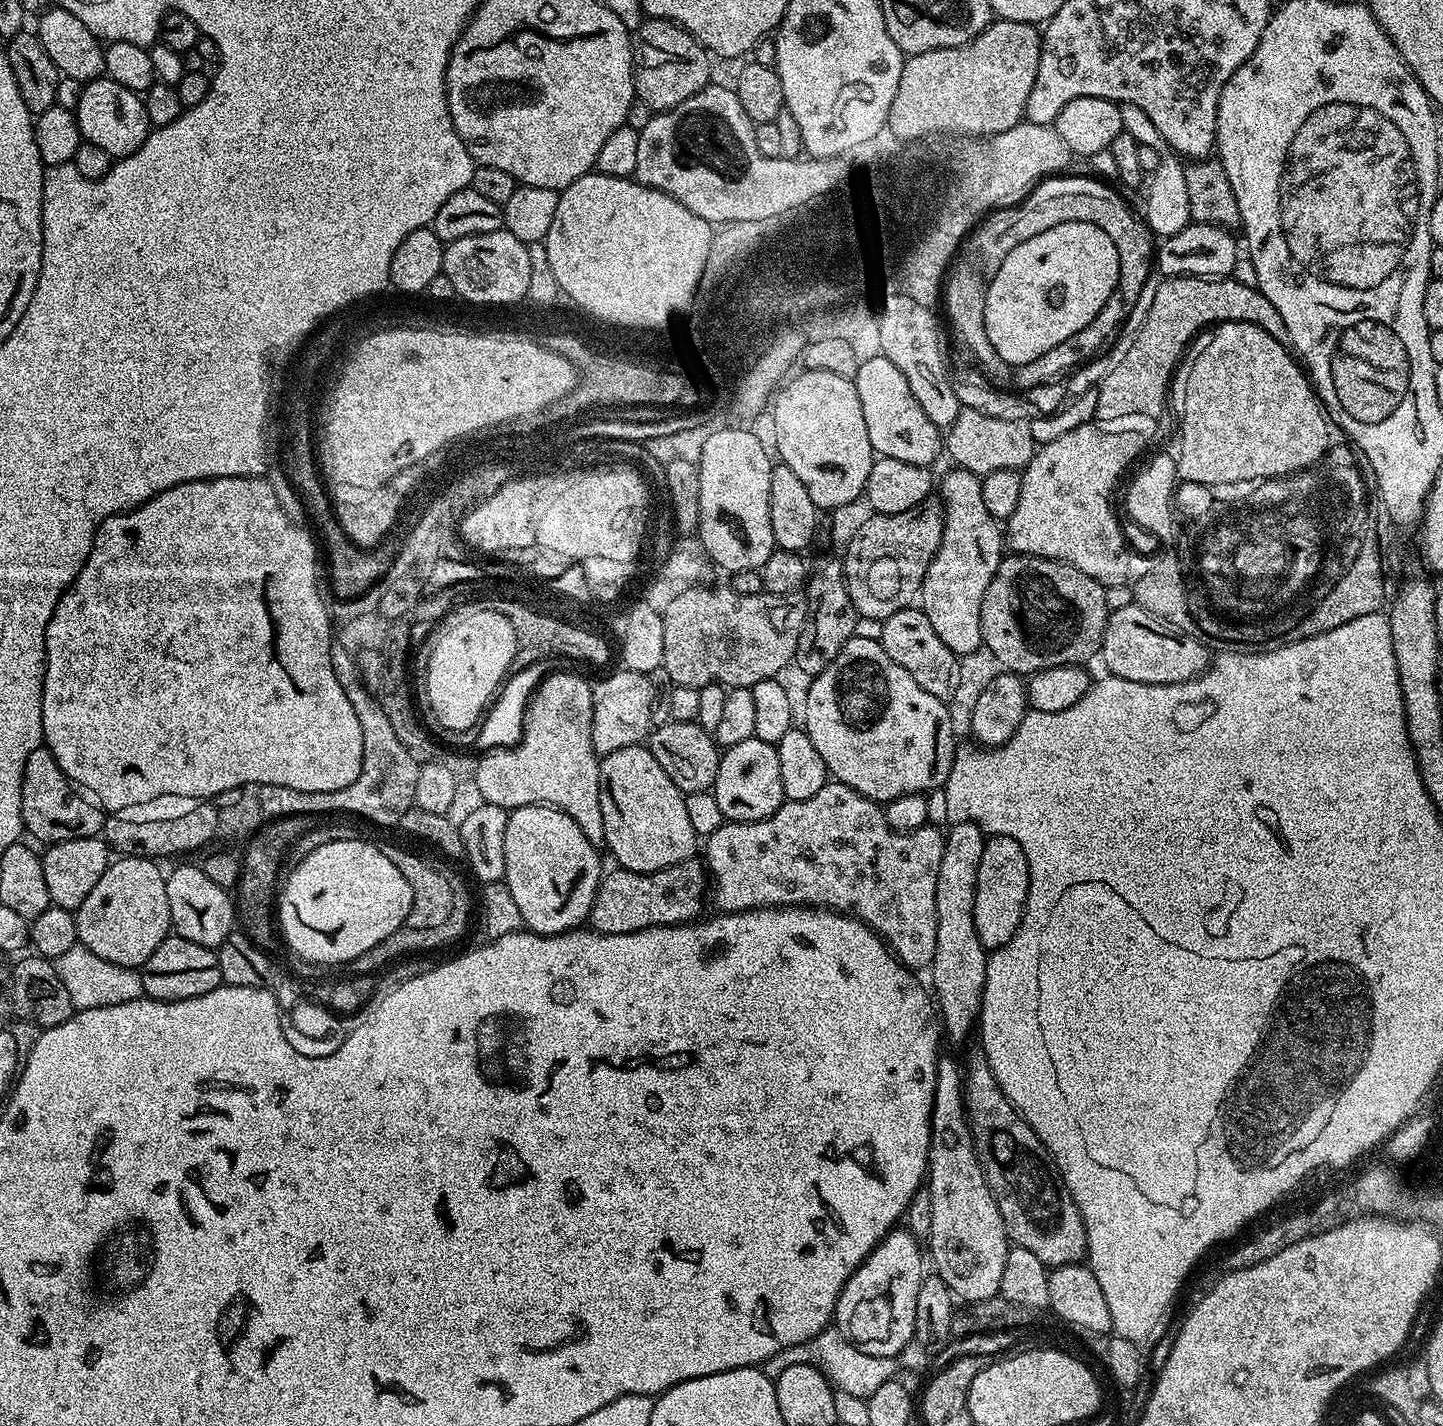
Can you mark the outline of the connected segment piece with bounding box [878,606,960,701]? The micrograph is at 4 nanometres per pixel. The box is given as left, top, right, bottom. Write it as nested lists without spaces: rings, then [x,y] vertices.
[[[916,606],[902,608],[894,614],[890,614],[882,621],[881,632],[878,637],[882,650],[890,654],[926,694],[934,694],[934,698],[947,701],[955,693],[955,687],[959,684],[959,666],[960,661],[956,653],[934,634],[934,626],[930,626],[930,618]]]

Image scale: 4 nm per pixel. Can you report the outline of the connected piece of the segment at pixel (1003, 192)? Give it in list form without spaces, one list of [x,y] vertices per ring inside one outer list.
[[[1021,122],[1010,130],[994,134],[996,138],[996,209],[1010,207],[1023,199],[1045,178],[1063,173],[1070,159],[1068,148],[1060,148],[1062,138],[1058,138],[1055,127],[1047,124]]]

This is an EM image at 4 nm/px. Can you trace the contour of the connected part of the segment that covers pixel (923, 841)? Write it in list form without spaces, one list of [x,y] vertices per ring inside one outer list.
[[[829,782],[814,794],[814,798],[805,800],[789,800],[780,805],[778,811],[765,820],[751,820],[748,824],[739,822],[725,822],[721,828],[714,830],[703,841],[703,863],[706,865],[707,875],[710,877],[710,896],[717,904],[721,913],[745,912],[751,908],[794,908],[797,906],[811,906],[827,908],[833,912],[842,912],[854,920],[862,921],[867,928],[871,928],[885,944],[888,945],[893,956],[909,970],[916,968],[927,969],[934,958],[934,946],[938,938],[938,914],[936,913],[936,887],[938,886],[938,866],[942,866],[942,850],[944,849],[943,831],[925,826],[915,828],[912,832],[895,832],[886,822],[883,807],[877,801],[858,794],[850,786],[839,782]]]

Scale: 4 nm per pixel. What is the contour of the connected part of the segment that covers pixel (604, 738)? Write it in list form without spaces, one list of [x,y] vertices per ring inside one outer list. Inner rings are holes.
[[[619,670],[592,684],[592,748],[598,754],[639,744],[649,735],[654,707],[654,689],[643,671]]]

